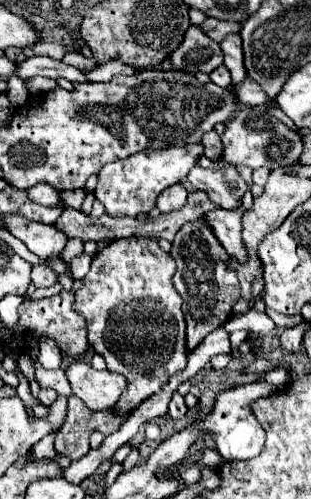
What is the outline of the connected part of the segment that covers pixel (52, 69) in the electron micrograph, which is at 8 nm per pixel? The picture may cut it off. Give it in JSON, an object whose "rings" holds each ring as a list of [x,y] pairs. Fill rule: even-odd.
{"rings":[[[30,57],[30,59],[26,59],[24,63],[18,65],[18,75],[22,79],[42,75],[42,77],[50,77],[50,79],[64,77],[72,83],[90,83],[88,77],[82,71],[78,71],[76,67],[64,65],[62,61],[56,61],[56,59],[50,59],[50,57]]]}

